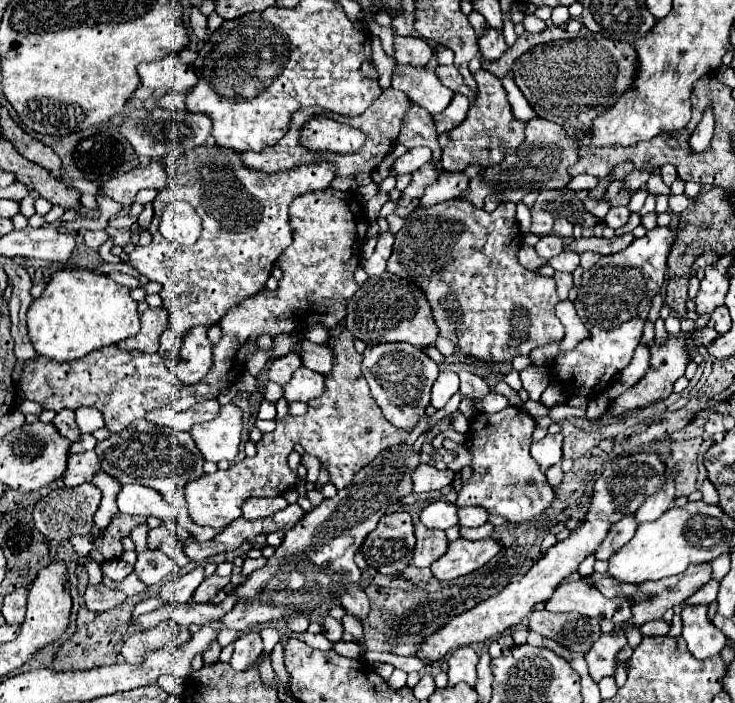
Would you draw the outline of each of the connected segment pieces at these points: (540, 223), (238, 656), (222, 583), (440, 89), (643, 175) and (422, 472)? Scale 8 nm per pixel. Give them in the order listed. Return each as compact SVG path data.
M542 191L532 207L532 233L552 233L554 219L558 219L558 215L570 219L570 223L578 223L582 229L594 229L598 223L602 223L602 219L584 209L584 203L578 199L576 191Z
M256 631L252 633L244 633L240 639L234 641L234 653L230 659L230 667L234 667L234 671L246 671L250 669L262 653L262 639Z
M206 577L196 589L192 599L197 603L209 602L219 591L222 591L230 583L230 577Z
M434 59L426 67L396 65L392 73L392 87L406 93L412 103L418 103L430 115L442 113L454 97L454 93L438 81L434 71L436 67L438 63Z
M634 169L634 171L632 171L624 181L628 183L628 187L630 187L630 189L638 191L642 185L646 185L648 177L650 177L650 171L638 171L638 169Z
M418 465L416 471L412 473L414 481L414 493L424 493L424 491L440 491L446 485L450 485L454 479L454 473L450 469L436 469L434 465Z

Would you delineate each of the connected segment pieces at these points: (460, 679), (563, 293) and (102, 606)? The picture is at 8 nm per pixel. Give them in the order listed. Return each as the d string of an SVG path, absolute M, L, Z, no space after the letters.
M458 647L454 649L448 657L448 685L458 685L458 683L468 683L474 687L476 683L476 665L478 665L478 655L474 653L472 647Z
M556 271L554 279L556 279L556 283L558 283L558 297L560 297L562 301L568 299L568 291L574 287L572 275L570 275L570 273L558 273L558 271Z
M88 585L86 589L86 595L84 595L84 601L88 605L90 611L94 613L104 613L120 603L126 601L126 595L122 591L114 591L114 589L108 589L104 585L98 585L98 587L92 587Z

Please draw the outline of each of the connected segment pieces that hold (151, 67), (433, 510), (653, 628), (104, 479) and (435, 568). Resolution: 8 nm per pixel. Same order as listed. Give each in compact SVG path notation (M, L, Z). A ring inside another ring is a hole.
M170 53L152 63L140 63L138 75L144 87L150 87L152 91L164 91L164 93L170 91L188 93L194 87L194 83L198 83L194 69L184 65L178 53Z
M434 501L420 513L420 523L432 529L446 531L448 527L458 525L458 507L448 501Z
M654 619L654 621L650 621L650 623L644 623L640 629L644 629L644 631L642 631L644 637L646 637L646 635L648 635L648 637L660 637L660 635L666 635L666 633L670 631L670 625L666 625L662 619L658 619L658 621ZM646 629L650 629L650 633L648 633Z
M98 471L92 479L92 485L96 485L100 491L102 491L102 501L100 501L100 509L110 509L110 515L118 515L118 509L116 509L116 495L120 491L120 483L106 475L104 471Z
M490 537L480 539L480 541L458 539L448 545L446 555L442 555L430 569L438 581L450 581L450 579L456 579L480 569L498 551L500 551L500 545Z

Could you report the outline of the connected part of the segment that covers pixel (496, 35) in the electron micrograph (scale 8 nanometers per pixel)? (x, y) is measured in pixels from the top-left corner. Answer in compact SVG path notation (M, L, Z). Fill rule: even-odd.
M484 27L482 35L480 35L480 55L484 59L498 59L504 51L506 51L506 41L504 41L504 33L494 29L494 27Z

